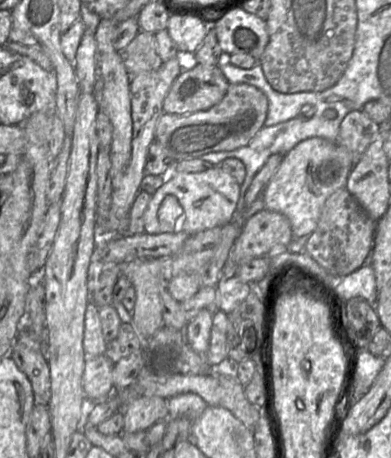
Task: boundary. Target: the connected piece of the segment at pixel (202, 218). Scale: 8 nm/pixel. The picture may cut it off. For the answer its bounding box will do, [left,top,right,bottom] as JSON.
[144,166,241,235]

